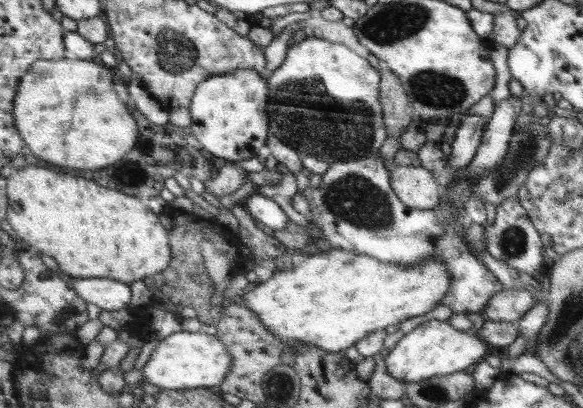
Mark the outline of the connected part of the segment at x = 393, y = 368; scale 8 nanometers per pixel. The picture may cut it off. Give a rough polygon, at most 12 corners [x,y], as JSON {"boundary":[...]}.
{"boundary":[[426,320],[390,350],[407,383],[464,371],[488,354],[476,333]]}

